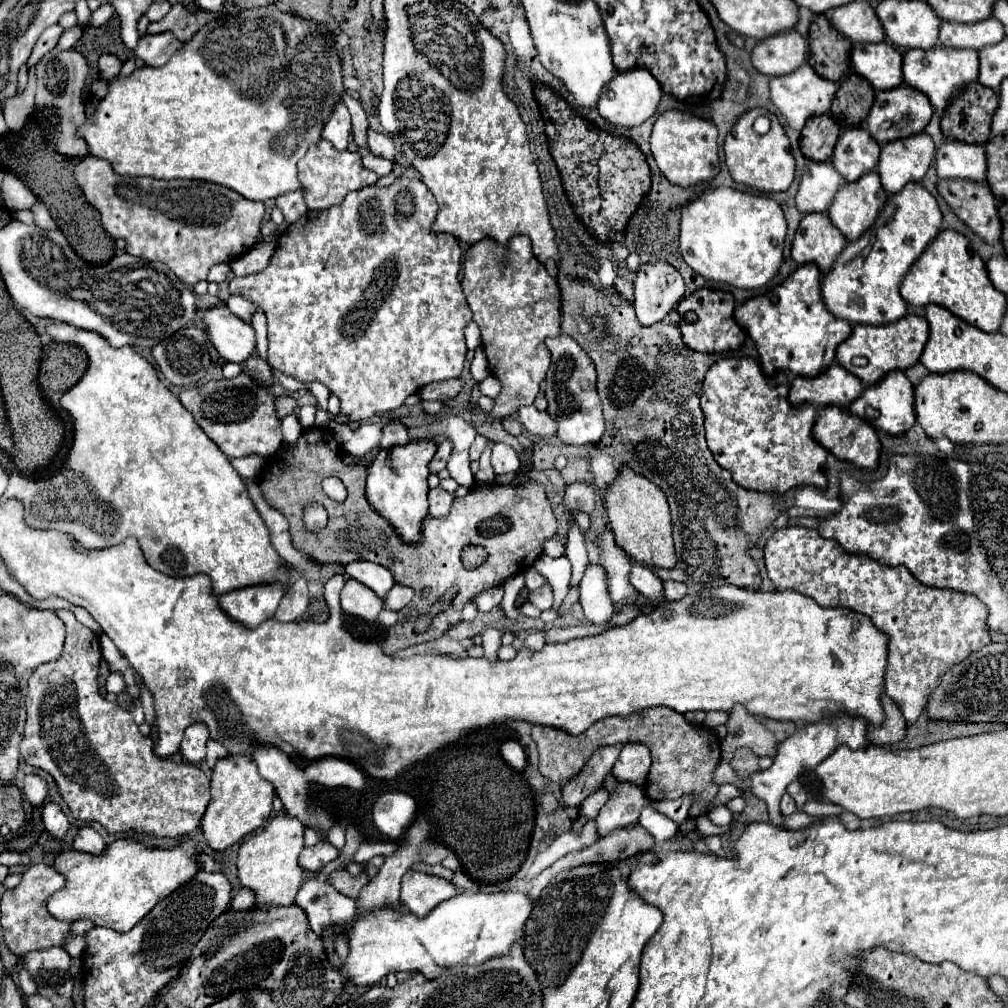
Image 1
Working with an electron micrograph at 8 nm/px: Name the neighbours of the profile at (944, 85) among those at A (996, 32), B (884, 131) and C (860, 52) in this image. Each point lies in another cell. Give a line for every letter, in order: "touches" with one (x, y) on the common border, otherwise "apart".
A: touches (958, 49)
B: touches (921, 93)
C: touches (901, 69)

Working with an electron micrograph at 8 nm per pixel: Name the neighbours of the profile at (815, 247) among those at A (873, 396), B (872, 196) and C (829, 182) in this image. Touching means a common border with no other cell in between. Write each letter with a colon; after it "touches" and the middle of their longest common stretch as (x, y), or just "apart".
A: apart
B: touches (835, 227)
C: touches (814, 213)

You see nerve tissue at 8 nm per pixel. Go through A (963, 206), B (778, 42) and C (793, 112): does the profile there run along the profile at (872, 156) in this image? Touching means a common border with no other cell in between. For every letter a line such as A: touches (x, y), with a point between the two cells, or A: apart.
A: apart
B: apart
C: apart

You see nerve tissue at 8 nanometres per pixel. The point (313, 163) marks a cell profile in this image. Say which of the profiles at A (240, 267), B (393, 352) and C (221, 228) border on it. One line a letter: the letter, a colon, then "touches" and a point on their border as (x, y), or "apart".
A: apart
B: touches (343, 199)
C: apart

